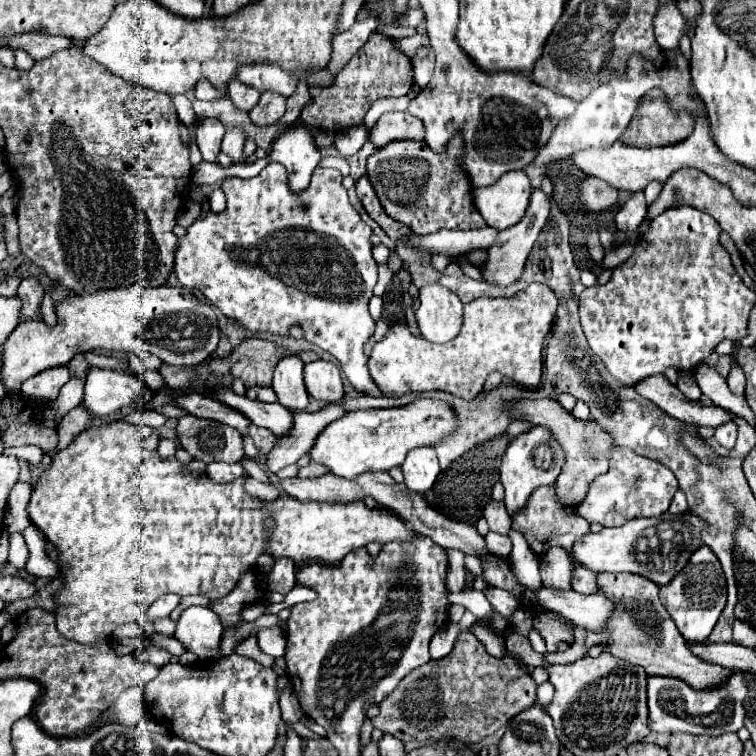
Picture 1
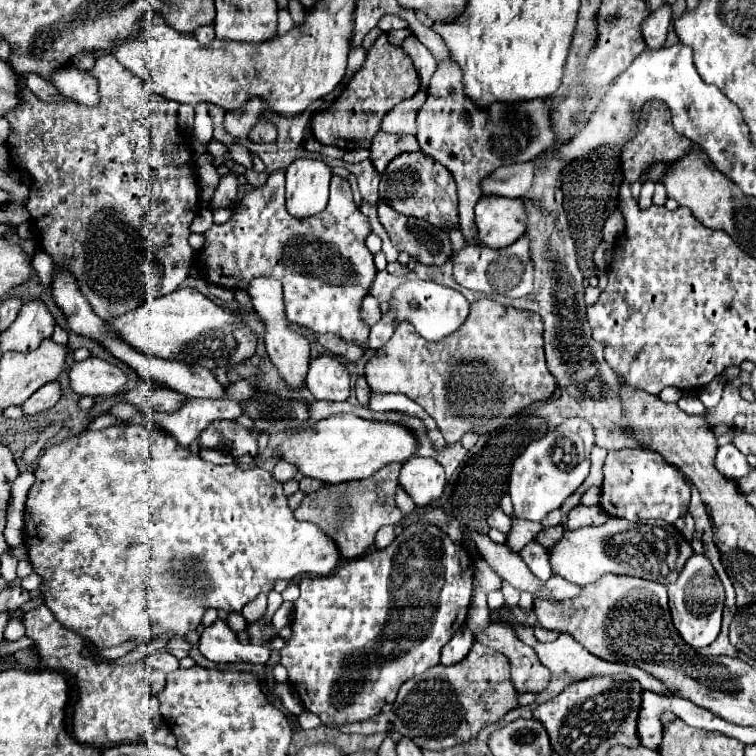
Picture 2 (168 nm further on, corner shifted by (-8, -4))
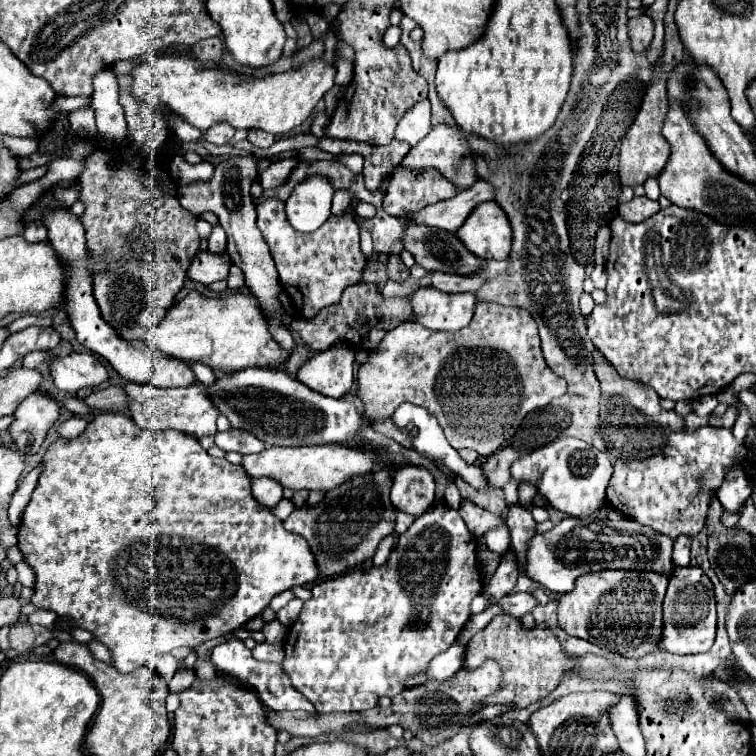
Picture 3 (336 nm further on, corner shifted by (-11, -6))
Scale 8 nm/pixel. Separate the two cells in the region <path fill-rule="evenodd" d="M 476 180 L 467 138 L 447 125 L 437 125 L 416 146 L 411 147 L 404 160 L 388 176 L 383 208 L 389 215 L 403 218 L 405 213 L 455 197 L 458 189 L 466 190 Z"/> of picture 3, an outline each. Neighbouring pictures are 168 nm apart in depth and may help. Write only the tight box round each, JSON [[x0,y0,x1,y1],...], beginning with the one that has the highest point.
[[398,125,477,190],[384,167,458,218]]

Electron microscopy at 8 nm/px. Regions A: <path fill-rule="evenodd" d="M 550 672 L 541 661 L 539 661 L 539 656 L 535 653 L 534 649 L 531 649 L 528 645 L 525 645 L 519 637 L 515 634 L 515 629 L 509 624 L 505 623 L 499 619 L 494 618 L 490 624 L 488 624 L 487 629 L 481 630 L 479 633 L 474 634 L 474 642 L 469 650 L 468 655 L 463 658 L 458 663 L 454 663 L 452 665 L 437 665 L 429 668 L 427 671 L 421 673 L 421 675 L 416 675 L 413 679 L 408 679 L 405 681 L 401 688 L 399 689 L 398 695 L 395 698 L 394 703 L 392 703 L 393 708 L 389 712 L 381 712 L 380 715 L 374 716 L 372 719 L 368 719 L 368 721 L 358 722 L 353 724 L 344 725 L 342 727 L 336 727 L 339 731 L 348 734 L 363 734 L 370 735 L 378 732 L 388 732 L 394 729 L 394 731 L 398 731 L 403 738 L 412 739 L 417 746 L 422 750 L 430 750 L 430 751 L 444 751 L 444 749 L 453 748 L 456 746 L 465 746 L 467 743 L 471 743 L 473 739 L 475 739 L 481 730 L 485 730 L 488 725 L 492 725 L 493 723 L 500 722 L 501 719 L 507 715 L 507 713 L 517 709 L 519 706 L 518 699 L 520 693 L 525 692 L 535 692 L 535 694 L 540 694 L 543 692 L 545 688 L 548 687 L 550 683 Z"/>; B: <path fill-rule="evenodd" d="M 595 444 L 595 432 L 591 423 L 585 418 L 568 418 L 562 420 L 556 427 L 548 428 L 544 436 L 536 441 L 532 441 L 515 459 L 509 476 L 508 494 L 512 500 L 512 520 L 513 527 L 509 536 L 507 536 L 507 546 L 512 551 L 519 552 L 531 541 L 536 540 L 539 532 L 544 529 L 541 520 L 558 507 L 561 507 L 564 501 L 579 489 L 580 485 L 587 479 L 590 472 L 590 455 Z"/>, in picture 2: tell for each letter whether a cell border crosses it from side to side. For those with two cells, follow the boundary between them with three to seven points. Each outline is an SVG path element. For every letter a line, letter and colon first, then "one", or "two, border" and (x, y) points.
A: two, border (474, 641), (476, 640), (491, 649), (497, 650), (508, 660), (510, 679), (520, 692)
B: two, border (512, 518), (526, 521), (539, 522)

